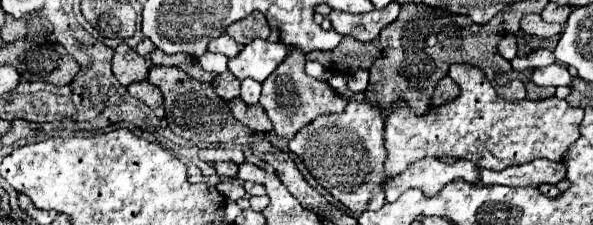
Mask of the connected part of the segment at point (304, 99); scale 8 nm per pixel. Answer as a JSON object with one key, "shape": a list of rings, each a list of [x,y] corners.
{"shape":[[[296,49],[288,55],[280,67],[262,83],[262,97],[260,105],[264,107],[266,115],[274,125],[274,133],[284,139],[292,139],[304,125],[310,125],[318,115],[328,113],[342,113],[348,105],[348,99],[336,93],[326,81],[318,81],[304,73],[304,53]]]}

